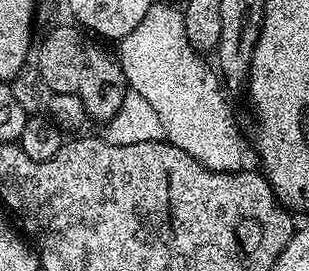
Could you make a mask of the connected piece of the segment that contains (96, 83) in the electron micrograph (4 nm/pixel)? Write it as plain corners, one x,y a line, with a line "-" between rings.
60,26
54,29
36,52
38,68
43,82
52,94
78,96
85,106
87,115
94,121
107,122
117,114
128,93
125,74
120,59
108,52
97,39
81,27

